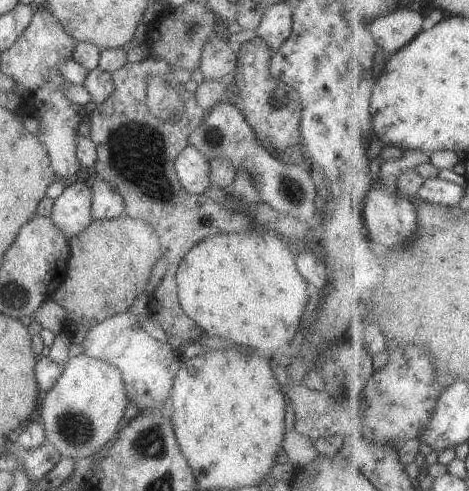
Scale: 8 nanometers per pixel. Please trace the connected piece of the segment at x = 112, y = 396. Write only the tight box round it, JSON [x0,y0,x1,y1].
[38,353,128,462]

